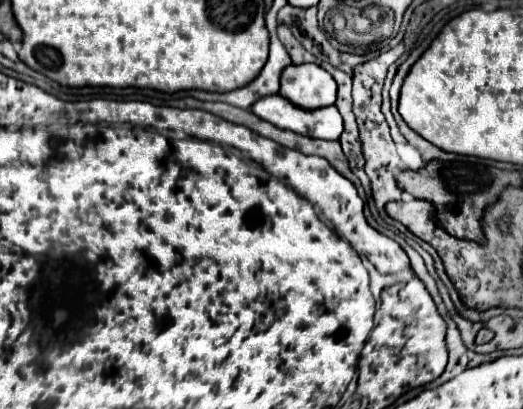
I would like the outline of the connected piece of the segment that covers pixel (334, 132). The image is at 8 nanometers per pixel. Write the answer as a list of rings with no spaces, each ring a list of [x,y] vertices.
[[[270,94],[260,98],[250,108],[258,118],[282,128],[294,130],[296,134],[304,134],[310,138],[322,140],[338,140],[344,126],[342,116],[336,106],[324,106],[318,110],[304,110],[294,106],[280,94]]]

